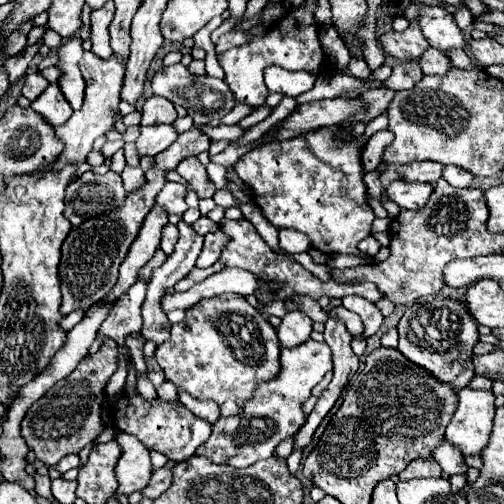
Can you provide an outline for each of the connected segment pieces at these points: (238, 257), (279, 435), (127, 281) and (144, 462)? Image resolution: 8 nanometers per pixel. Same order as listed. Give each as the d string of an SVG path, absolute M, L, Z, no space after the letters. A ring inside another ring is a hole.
M224 218L220 222L222 232L228 236L228 244L224 246L218 262L222 262L224 266L230 268L242 268L252 272L254 276L258 276L260 280L280 280L280 284L284 284L284 288L280 288L280 296L272 296L272 292L264 292L264 294L256 294L260 304L268 304L268 302L276 302L276 300L288 300L294 296L310 296L312 300L320 300L322 296L328 298L344 298L348 294L358 294L370 302L376 302L378 298L382 298L382 294L378 292L378 288L370 282L362 282L362 284L336 284L336 282L320 282L318 278L314 278L308 270L304 270L296 260L282 256L278 252L274 252L264 240L262 236L256 232L256 228L252 226L252 222L248 222L246 218L240 220L228 220Z
M308 340L296 348L282 348L280 354L282 370L276 380L262 382L256 388L252 400L242 404L242 412L230 418L218 418L212 426L212 434L196 456L214 460L216 464L228 464L234 468L248 468L258 460L270 458L276 446L290 434L296 434L304 424L302 404L310 396L310 390L332 370L332 350L326 342Z
M154 206L150 210L150 214L146 216L136 240L132 242L132 248L130 248L128 256L124 258L124 264L120 266L118 282L106 296L108 302L118 300L136 282L138 270L154 256L156 248L160 246L160 234L162 234L162 228L166 226L166 222L168 222L168 214L164 212L164 208Z
M126 432L116 434L116 442L122 448L122 456L116 466L118 492L132 494L148 486L152 478L152 464L148 458L148 448L136 440L136 436L128 436Z

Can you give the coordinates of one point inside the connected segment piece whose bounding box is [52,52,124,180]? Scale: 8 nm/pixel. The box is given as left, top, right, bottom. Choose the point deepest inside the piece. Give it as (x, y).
(98, 114)

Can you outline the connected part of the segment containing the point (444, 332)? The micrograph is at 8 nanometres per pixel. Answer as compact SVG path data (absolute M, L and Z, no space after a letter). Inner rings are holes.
M442 296L420 300L406 308L398 322L398 334L398 350L404 352L404 356L414 364L426 368L440 382L450 382L456 390L460 390L474 378L472 348L480 340L480 332L478 324L462 302Z

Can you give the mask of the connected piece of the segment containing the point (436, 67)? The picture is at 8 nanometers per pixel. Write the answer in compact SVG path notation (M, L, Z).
M428 48L418 62L422 66L422 72L430 76L446 76L448 68L452 66L448 62L448 56L444 52L436 52L436 48Z

